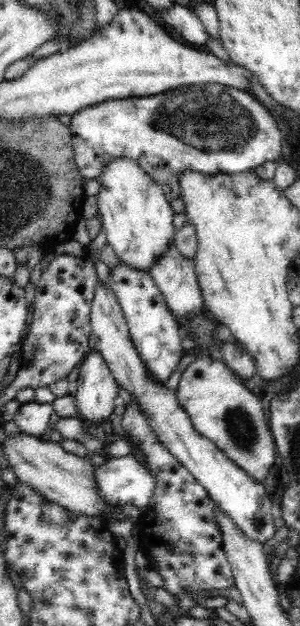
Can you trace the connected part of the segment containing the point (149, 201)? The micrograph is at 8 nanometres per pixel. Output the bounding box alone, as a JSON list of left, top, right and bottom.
[96,156,174,272]

